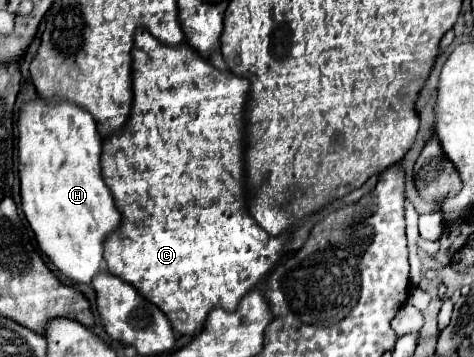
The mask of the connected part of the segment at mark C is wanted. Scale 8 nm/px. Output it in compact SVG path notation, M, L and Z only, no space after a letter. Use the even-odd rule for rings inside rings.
M138 29L134 35L134 47L132 47L132 109L128 115L128 123L118 129L118 133L104 137L102 143L102 179L110 187L114 195L116 209L120 211L120 225L116 231L112 231L104 241L104 261L108 265L108 271L122 281L130 283L136 291L140 291L150 303L162 309L162 313L168 317L172 327L182 335L198 335L204 327L204 321L208 317L208 311L222 307L226 311L234 311L238 307L240 299L278 263L278 259L284 255L284 245L288 245L288 235L270 237L254 219L250 219L250 213L246 209L246 197L244 197L244 185L246 185L246 173L242 169L244 165L244 107L248 97L250 83L234 75L230 71L220 71L214 65L210 65L208 59L198 55L194 47L188 43L180 43L176 47L160 43L152 33L146 29Z

